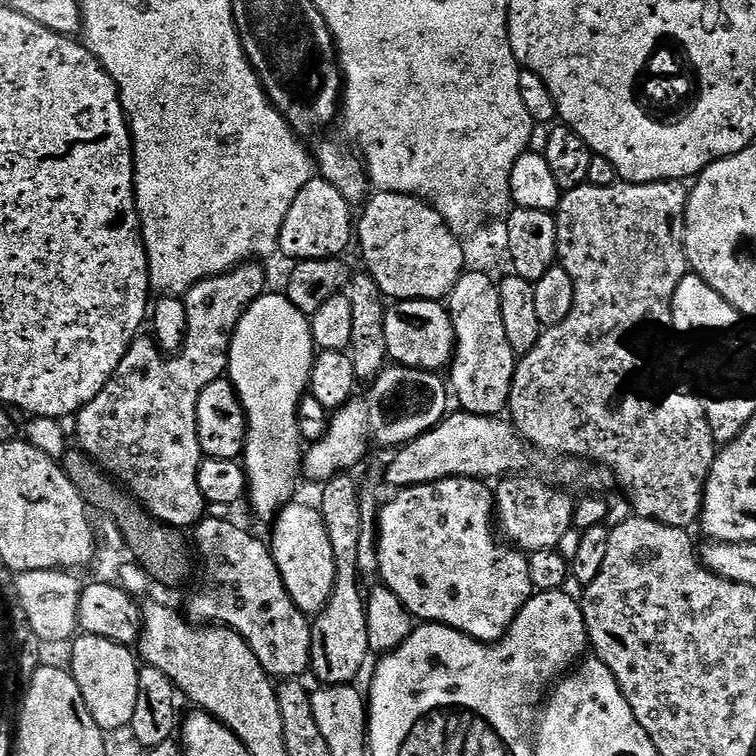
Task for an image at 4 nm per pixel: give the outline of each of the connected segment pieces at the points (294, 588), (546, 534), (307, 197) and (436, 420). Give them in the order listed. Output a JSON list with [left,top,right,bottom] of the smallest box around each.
[[270,502,336,614],[494,474,574,554],[278,178,354,262],[302,366,450,482]]

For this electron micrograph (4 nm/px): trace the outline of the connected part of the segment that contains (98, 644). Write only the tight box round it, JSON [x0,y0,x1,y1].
[70,634,138,734]

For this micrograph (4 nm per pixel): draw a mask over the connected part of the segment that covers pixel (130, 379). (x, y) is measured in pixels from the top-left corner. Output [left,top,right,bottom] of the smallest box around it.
[75,262,265,530]

